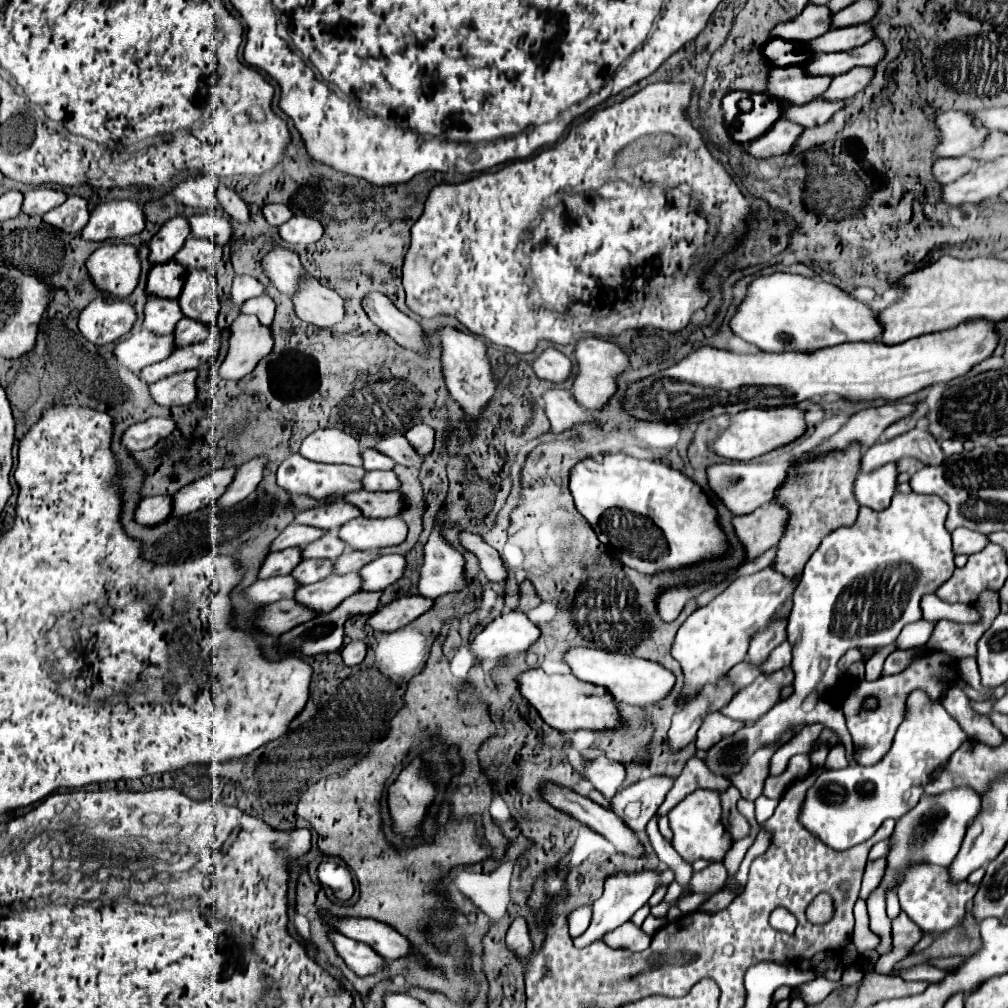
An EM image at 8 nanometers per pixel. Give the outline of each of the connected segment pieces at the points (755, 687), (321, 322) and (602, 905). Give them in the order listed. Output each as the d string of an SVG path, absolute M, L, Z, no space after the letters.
M782 668L774 674L762 674L750 686L736 692L730 704L720 708L720 714L740 720L744 724L754 724L764 712L768 712L778 702L780 688L792 684L792 680L792 668Z
M306 280L304 290L300 290L296 296L292 296L296 314L314 326L330 328L346 318L346 308L342 296L338 296L336 290L322 286L316 280Z
M642 870L642 872L616 872L612 878L612 884L604 884L604 894L592 904L594 908L594 916L592 916L592 924L590 928L574 938L574 946L576 948L586 948L588 944L600 940L604 934L612 932L614 928L622 926L624 922L628 922L632 918L632 914L642 908L648 898L656 892L656 888L660 886L668 886L670 882L674 882L674 872L672 870L664 870L664 872L652 872L652 870Z

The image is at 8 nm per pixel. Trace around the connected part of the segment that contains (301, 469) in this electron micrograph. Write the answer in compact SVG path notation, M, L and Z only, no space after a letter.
M288 454L284 462L278 466L276 472L276 482L280 488L284 488L290 494L308 494L312 498L326 498L332 492L354 492L360 490L362 476L366 474L364 468L354 468L354 466L344 466L344 464L320 464L312 462L300 454Z

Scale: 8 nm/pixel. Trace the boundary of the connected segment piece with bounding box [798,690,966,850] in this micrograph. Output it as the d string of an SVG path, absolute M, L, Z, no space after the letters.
M920 690L912 692L912 696L908 696L908 700L906 700L904 722L898 726L894 744L892 744L890 752L884 756L884 760L880 760L876 766L870 766L870 768L856 764L856 766L848 766L844 770L822 772L818 776L818 780L814 782L814 786L808 788L808 792L806 792L806 798L804 798L800 814L798 814L800 824L834 850L848 850L848 848L868 840L886 818L896 820L898 816L902 816L904 812L908 812L910 808L916 806L916 802L924 794L924 774L926 774L926 782L928 782L930 776L948 762L950 754L962 744L964 738L966 738L966 734L962 732L960 724L944 710L940 700L930 700Z

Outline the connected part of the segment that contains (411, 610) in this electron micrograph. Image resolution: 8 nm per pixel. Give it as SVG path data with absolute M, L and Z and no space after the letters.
M400 596L370 614L368 626L380 632L394 632L434 606L434 600L424 596Z

